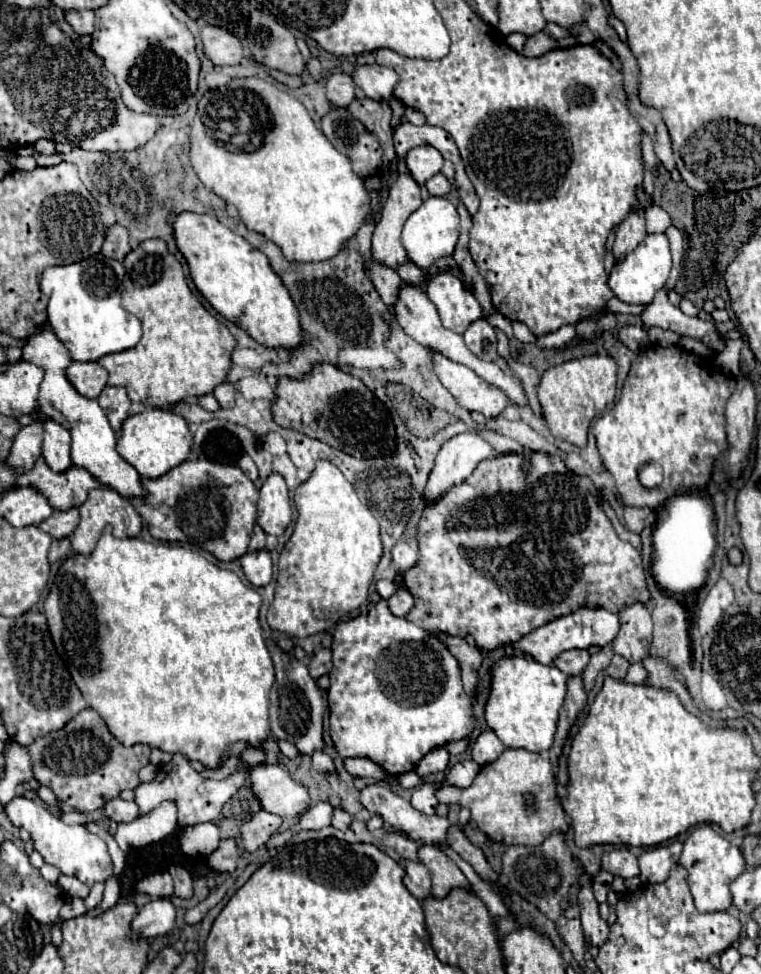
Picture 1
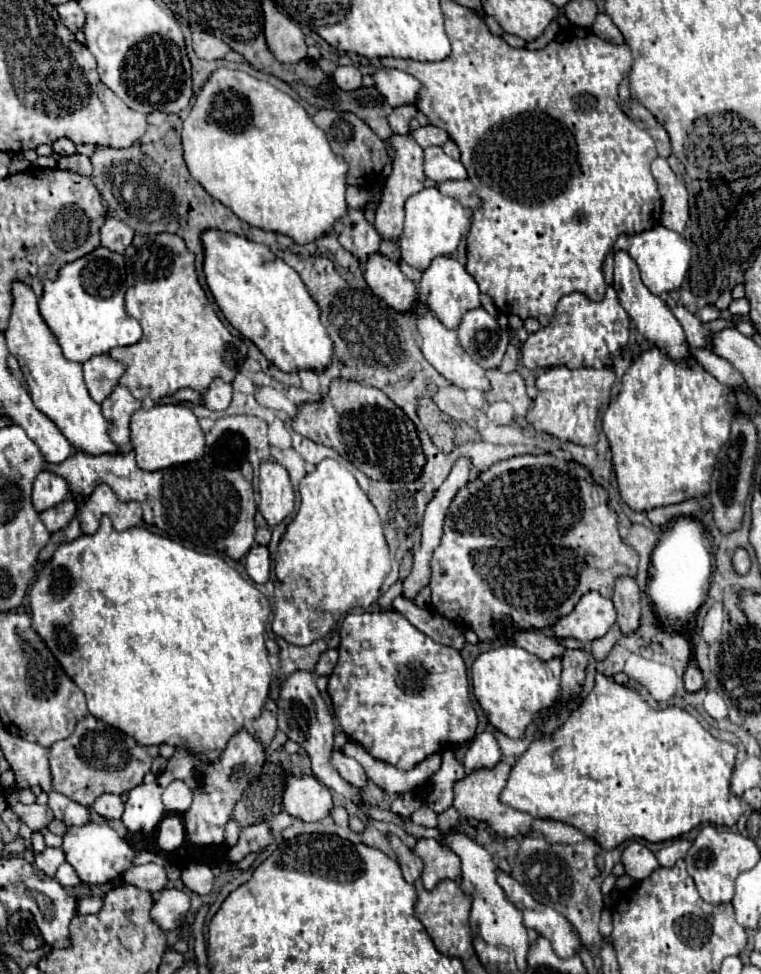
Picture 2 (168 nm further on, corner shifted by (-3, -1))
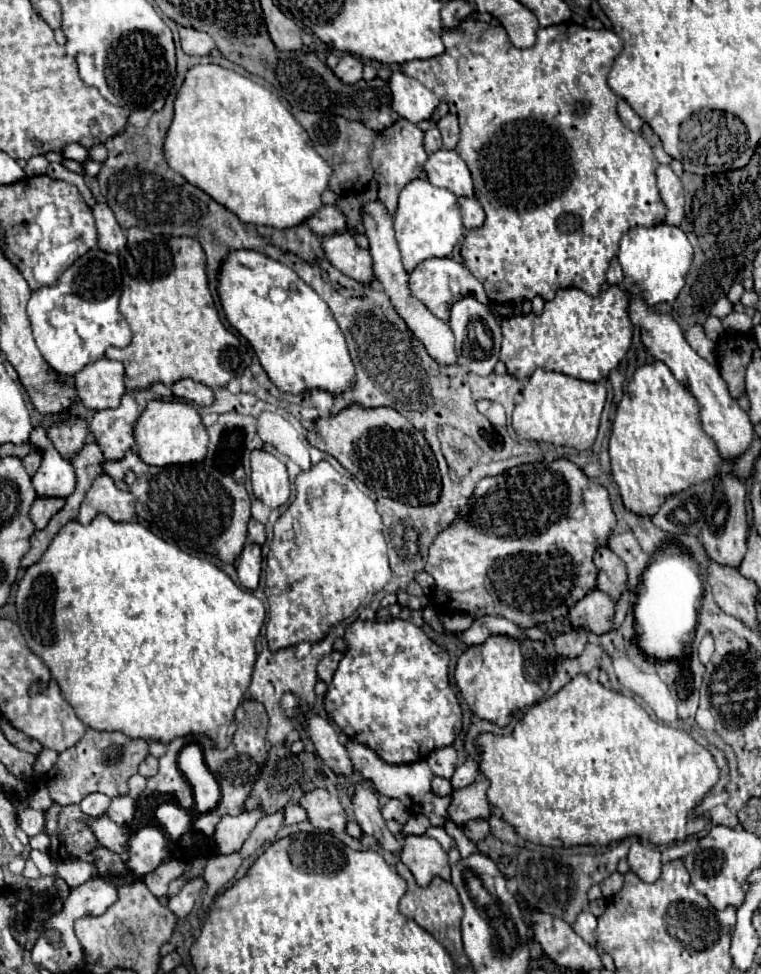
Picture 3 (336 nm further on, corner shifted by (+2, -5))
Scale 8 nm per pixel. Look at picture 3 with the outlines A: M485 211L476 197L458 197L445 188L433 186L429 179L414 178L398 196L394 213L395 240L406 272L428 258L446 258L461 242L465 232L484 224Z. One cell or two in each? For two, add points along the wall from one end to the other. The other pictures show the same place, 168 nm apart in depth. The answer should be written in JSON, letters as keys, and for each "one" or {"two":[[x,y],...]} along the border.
{"A":{"two":[[458,197],[456,200],[465,231]]}}

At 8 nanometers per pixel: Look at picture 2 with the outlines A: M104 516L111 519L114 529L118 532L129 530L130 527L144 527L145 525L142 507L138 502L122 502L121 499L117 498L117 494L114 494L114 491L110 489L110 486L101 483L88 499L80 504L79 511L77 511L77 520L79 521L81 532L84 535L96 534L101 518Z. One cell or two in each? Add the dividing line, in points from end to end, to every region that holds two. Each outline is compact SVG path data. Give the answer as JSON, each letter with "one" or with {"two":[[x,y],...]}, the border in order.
{"A":"one"}

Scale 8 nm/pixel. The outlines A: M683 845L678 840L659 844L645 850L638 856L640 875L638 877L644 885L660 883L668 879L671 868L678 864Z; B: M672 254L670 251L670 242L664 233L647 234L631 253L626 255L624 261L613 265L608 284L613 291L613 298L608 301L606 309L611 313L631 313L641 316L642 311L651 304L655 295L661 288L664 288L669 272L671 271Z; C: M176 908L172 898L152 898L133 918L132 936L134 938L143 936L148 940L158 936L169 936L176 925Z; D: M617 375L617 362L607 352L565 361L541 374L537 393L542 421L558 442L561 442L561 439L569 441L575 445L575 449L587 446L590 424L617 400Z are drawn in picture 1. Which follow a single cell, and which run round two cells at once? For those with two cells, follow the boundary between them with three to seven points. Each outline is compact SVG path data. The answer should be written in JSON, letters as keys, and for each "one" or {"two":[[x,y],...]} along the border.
{"A":"one","B":{"two":[[613,296],[624,302],[646,304]]},"C":"one","D":"one"}

